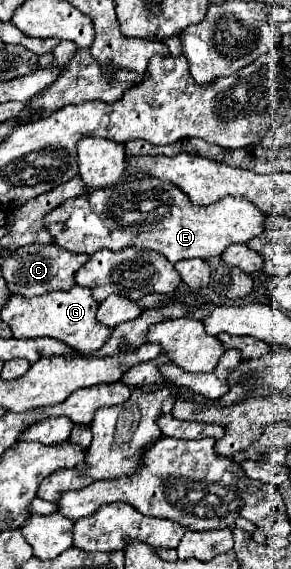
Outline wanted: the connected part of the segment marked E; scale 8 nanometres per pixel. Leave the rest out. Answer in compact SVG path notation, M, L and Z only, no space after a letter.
M126 177L110 189L90 189L78 199L68 199L50 215L46 225L56 245L70 253L92 255L100 249L120 251L124 247L150 249L166 255L170 263L182 259L220 257L228 245L246 243L266 229L266 213L244 197L224 197L222 201L200 207L190 203L170 181L156 177Z

